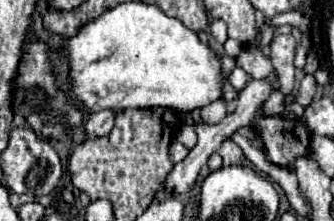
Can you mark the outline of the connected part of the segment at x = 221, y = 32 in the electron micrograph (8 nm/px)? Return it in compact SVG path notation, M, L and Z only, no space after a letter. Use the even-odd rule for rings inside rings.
M215 19L213 23L211 23L211 35L215 37L215 41L217 43L225 43L227 41L227 25L223 23L223 21L219 21L219 19Z

